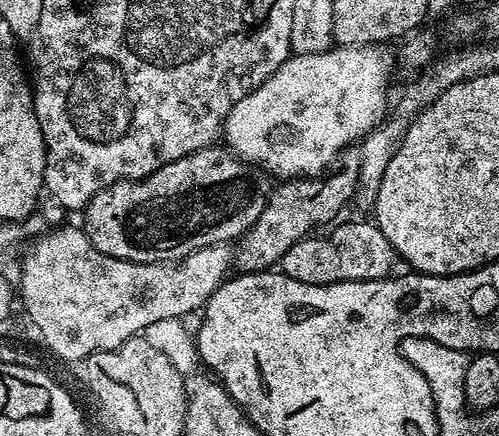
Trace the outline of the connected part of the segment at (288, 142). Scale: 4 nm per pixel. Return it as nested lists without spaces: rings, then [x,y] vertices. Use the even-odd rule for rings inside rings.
[[[362,44],[336,46],[318,54],[292,54],[270,74],[270,78],[246,93],[230,110],[222,125],[223,143],[241,160],[263,168],[272,178],[321,175],[335,165],[336,157],[344,149],[359,145],[388,115],[390,85],[393,83],[392,56],[384,50],[380,46]]]

